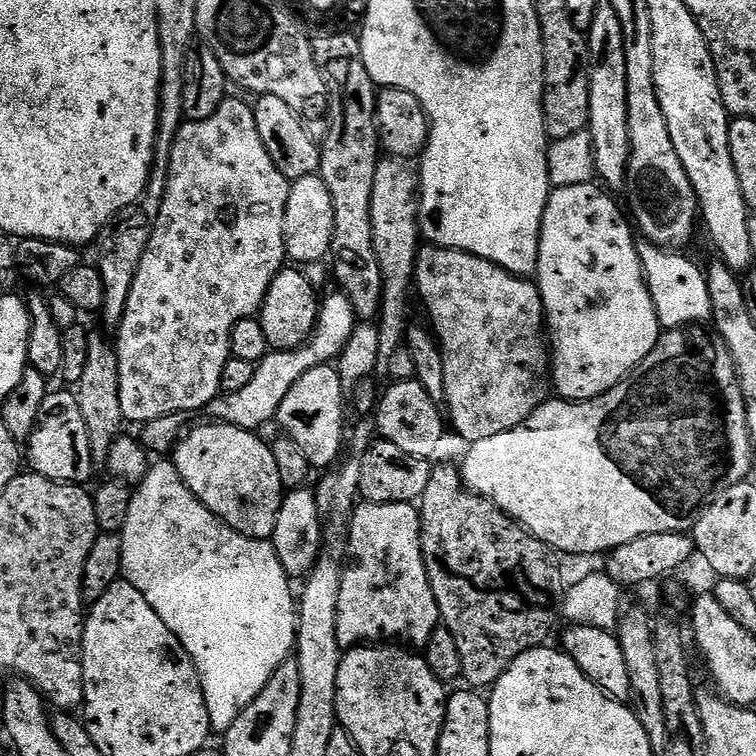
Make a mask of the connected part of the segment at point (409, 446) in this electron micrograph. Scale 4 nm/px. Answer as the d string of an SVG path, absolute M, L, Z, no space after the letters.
M417 379L398 380L387 386L389 388L385 392L383 389L374 413L374 421L380 427L379 435L398 446L398 450L406 450L406 454L432 458L444 440L444 428L446 432L446 420L442 415L441 405Z

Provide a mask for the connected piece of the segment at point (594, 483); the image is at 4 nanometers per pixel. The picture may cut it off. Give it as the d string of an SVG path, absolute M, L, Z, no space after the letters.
M685 326L665 331L660 341L642 358L642 362L629 372L608 392L595 396L592 400L562 400L549 398L530 414L518 426L506 430L502 434L494 434L494 438L482 438L482 442L471 445L464 456L462 475L465 485L477 496L485 496L493 504L512 517L527 532L533 532L542 542L546 542L557 553L573 552L576 556L592 556L595 552L607 554L612 549L630 542L634 538L642 538L646 534L666 534L667 532L687 533L695 529L701 512L730 486L745 483L749 479L748 471L752 468L752 448L754 441L748 436L748 419L744 409L744 395L740 389L740 380L736 377L736 367L732 355L711 331L704 326Z

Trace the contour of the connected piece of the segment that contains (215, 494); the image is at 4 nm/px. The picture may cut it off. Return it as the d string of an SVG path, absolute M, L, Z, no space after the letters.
M207 422L201 428L185 435L174 449L174 463L182 482L211 512L238 534L251 540L271 540L274 525L278 523L278 510L282 506L286 490L278 478L278 462L274 462L272 445L266 439L259 440L256 432L219 422Z

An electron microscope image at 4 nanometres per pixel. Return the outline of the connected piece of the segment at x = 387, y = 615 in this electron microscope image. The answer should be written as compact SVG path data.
M357 503L348 522L346 559L340 570L336 637L341 649L399 642L422 650L440 623L420 545L417 505Z

